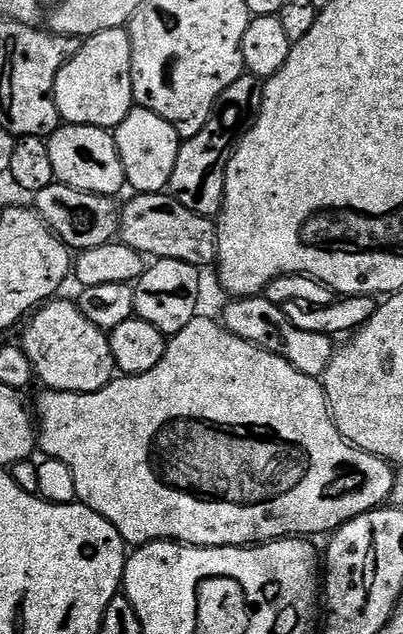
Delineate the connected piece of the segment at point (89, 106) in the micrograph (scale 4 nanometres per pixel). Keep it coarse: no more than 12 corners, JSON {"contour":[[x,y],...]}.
{"contour":[[127,27],[57,73],[64,124],[114,129],[134,103]]}

